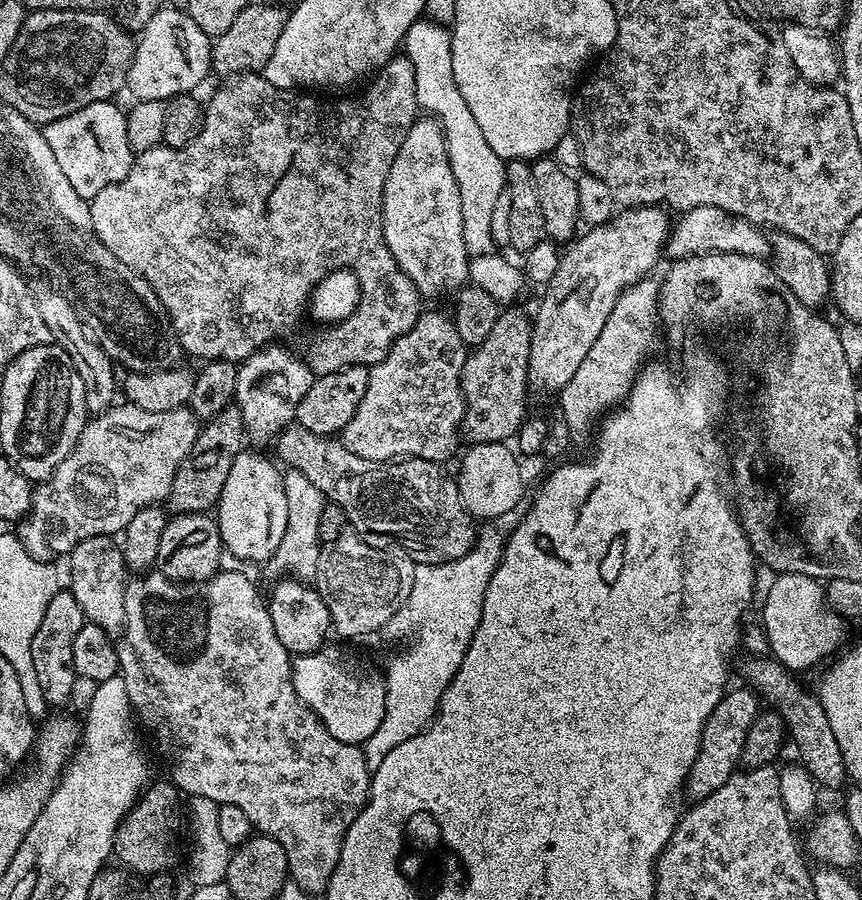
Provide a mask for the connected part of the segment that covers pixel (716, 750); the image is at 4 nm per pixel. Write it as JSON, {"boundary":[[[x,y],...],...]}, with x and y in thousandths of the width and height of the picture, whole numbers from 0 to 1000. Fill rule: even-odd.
{"boundary":[[[850,763],[841,768],[819,802],[812,821],[812,836],[805,842],[805,851],[800,851],[800,860],[796,868],[796,884],[797,888],[799,884],[799,890],[817,889],[824,882],[828,882],[828,878],[833,878],[833,873],[838,873],[838,869],[846,867],[849,859],[855,857],[861,829],[865,824],[865,811],[870,811],[875,798],[884,790],[878,770],[871,763],[862,763]]]}

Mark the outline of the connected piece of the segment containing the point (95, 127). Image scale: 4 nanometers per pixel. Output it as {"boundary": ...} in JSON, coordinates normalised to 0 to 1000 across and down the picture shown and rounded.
{"boundary":[[[109,113],[86,127],[77,127],[77,131],[50,139],[49,146],[53,158],[58,158],[58,167],[63,167],[63,172],[67,174],[78,200],[103,224],[111,219],[114,211],[123,211],[123,207],[146,198],[155,170],[151,153],[146,153],[145,121],[139,121],[135,113]]]}

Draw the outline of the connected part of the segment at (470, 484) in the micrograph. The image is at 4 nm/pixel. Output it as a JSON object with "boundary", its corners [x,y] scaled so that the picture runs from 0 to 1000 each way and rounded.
{"boundary":[[[584,490],[548,493],[543,498],[536,509],[534,524],[529,527],[529,534],[537,561],[549,577],[575,577],[597,568],[608,549],[608,529],[597,499]]]}

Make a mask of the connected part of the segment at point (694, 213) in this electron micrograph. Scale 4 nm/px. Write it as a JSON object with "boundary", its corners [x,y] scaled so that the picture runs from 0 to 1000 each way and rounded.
{"boundary":[[[807,229],[790,237],[778,252],[771,271],[771,283],[780,289],[807,283],[811,280],[842,280],[863,282],[865,286],[892,288],[894,266],[878,250],[858,240],[849,239],[833,229]]]}

